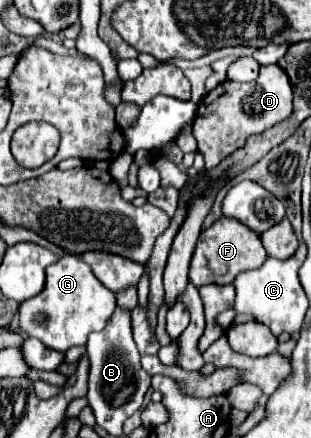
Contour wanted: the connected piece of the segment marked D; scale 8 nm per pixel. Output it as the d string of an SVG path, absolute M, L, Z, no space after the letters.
M279 64L261 66L257 80L247 84L225 80L201 100L193 122L193 136L197 138L197 150L205 156L205 168L207 170L217 168L227 156L243 148L249 136L261 134L273 124L289 118L291 112L293 112L293 88L289 76Z

